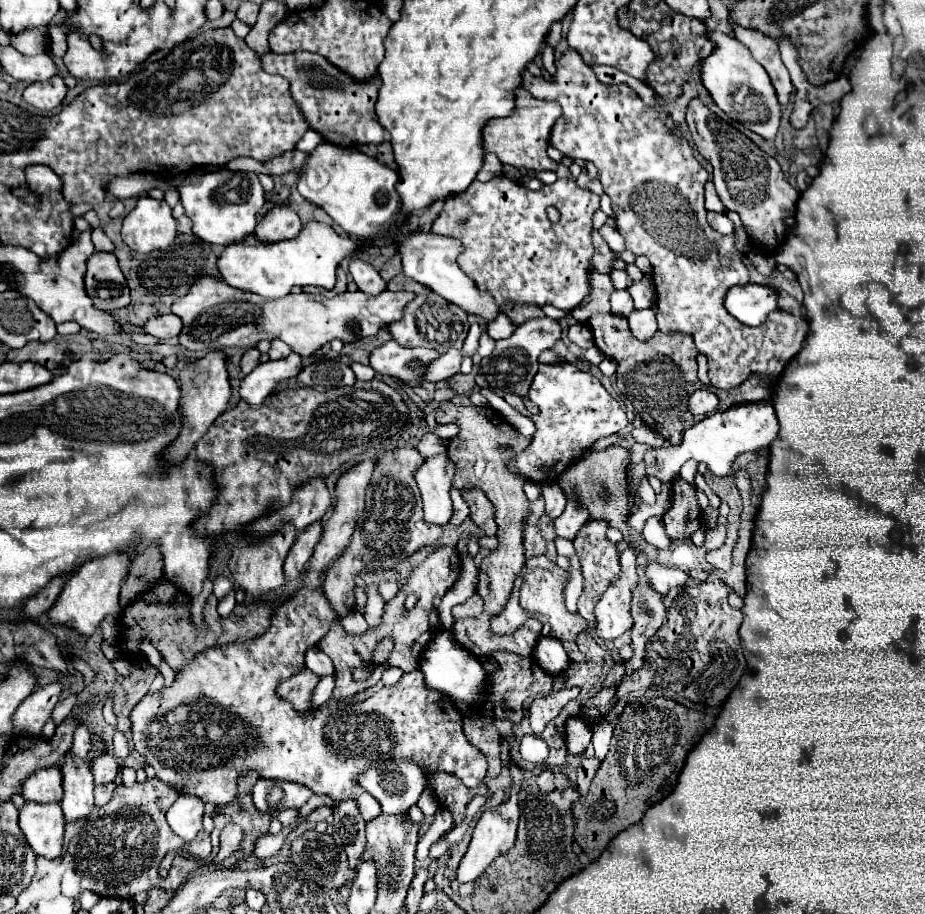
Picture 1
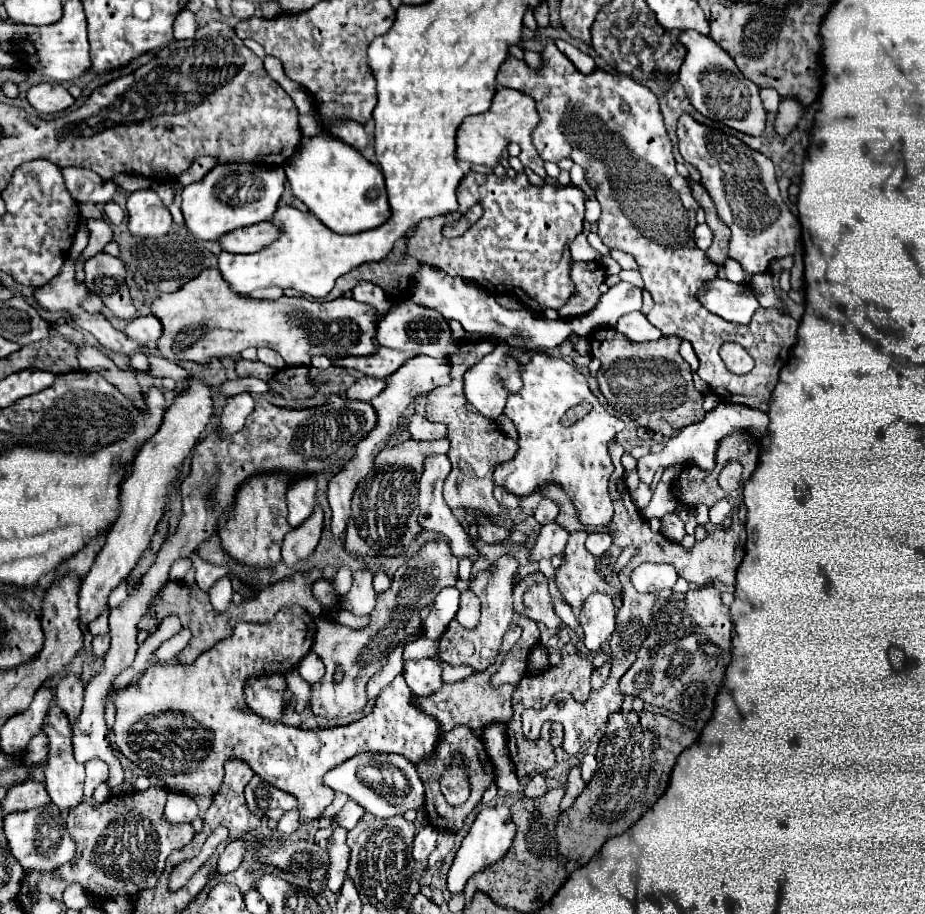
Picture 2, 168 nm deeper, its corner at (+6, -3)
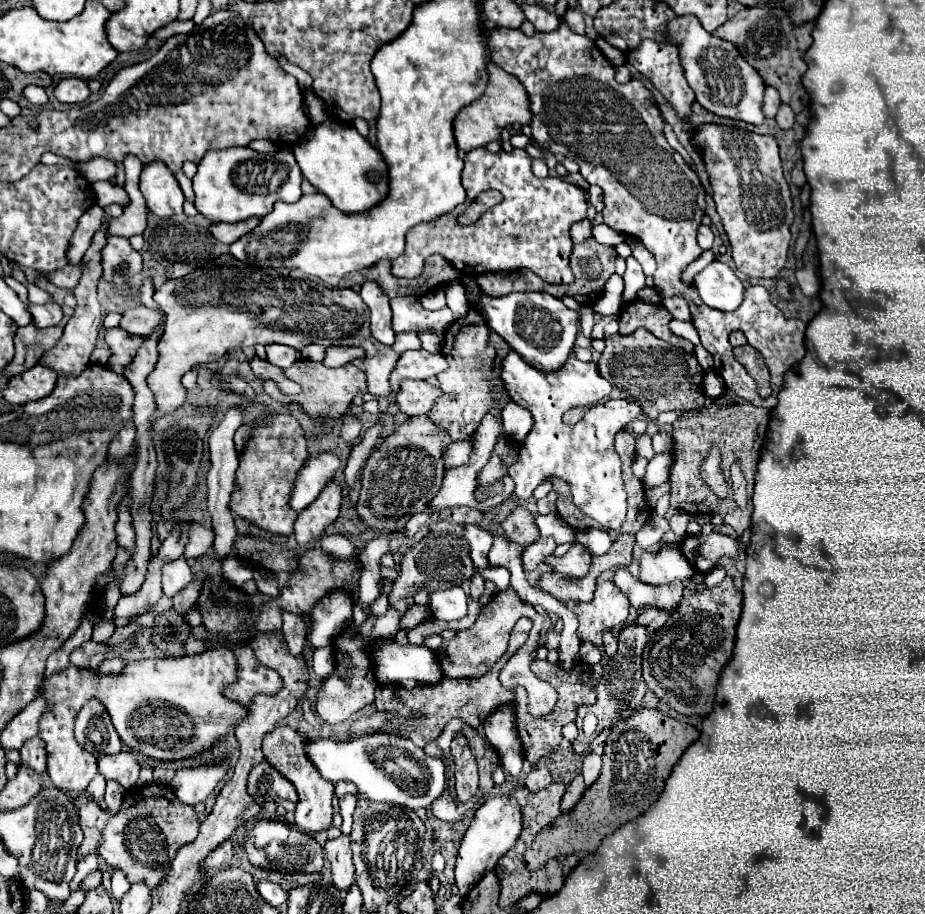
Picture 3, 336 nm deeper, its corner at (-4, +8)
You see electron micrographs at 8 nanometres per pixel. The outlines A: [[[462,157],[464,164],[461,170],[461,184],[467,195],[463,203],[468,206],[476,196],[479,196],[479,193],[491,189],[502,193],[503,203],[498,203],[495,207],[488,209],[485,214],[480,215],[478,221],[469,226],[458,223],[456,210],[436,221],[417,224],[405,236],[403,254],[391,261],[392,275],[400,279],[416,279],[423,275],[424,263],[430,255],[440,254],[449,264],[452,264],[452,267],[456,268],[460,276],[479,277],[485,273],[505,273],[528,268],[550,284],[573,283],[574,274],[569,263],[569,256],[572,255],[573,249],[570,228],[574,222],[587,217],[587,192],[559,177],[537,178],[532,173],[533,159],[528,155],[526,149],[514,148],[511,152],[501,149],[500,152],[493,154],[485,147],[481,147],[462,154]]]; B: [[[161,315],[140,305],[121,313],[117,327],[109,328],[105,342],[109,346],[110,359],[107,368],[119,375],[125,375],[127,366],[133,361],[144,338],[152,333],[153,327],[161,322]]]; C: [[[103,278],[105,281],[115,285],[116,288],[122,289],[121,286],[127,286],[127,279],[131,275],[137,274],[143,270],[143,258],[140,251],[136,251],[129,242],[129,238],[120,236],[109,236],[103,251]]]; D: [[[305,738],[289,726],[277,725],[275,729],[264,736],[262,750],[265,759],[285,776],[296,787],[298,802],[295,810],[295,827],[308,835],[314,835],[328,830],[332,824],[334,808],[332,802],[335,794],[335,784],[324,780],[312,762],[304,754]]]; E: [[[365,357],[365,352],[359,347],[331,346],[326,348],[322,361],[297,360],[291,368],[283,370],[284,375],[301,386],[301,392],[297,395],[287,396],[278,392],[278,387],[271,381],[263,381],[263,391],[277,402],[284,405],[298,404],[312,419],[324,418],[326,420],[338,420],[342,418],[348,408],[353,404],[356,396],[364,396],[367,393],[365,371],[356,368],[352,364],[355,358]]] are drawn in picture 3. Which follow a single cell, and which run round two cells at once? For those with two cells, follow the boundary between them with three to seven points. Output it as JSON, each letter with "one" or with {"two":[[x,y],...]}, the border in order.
{"A":"one","B":{"two":[[117,326],[130,333],[143,338]]},"C":"one","D":"one","E":{"two":[[320,361],[333,368],[348,362],[351,363]]}}

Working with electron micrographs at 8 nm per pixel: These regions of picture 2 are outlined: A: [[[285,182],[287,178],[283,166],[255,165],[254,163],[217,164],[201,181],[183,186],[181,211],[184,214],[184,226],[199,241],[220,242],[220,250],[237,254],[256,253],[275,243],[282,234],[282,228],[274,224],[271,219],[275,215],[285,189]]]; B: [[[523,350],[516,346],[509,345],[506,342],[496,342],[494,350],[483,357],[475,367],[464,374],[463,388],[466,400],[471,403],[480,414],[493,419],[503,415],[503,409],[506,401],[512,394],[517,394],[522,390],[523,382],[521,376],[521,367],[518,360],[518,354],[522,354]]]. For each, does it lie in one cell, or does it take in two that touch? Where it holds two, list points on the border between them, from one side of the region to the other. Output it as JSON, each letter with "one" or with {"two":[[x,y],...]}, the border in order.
{"A":{"two":[[270,221],[262,220],[252,225],[234,229],[224,234],[219,241]]},"B":"one"}

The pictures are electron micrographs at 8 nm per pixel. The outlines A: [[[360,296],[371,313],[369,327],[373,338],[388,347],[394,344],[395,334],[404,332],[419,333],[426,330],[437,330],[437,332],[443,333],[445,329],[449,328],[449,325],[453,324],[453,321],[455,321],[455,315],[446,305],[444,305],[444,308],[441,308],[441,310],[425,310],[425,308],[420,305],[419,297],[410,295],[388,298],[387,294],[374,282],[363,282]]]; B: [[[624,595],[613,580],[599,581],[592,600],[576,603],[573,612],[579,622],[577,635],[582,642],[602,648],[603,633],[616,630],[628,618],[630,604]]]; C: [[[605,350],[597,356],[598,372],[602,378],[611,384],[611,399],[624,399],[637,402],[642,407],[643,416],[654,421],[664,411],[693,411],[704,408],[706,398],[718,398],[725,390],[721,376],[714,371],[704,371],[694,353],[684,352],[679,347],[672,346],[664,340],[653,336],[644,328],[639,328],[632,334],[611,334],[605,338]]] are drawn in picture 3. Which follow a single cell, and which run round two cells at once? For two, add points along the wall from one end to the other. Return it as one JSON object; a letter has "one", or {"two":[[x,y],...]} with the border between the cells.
{"A":{"two":[[391,298],[389,300],[391,312],[390,327],[395,333]]},"B":"one","C":{"two":[[705,372],[702,377],[702,390],[705,398]]}}

